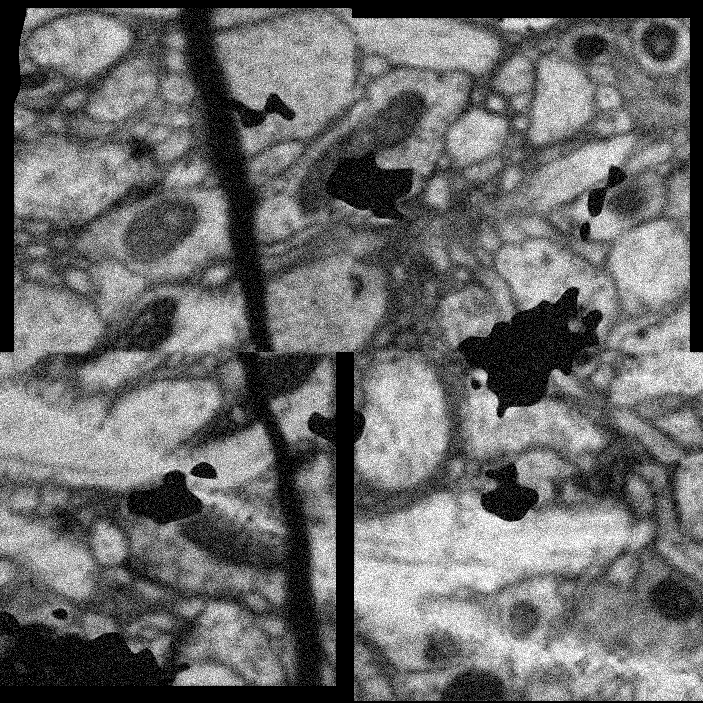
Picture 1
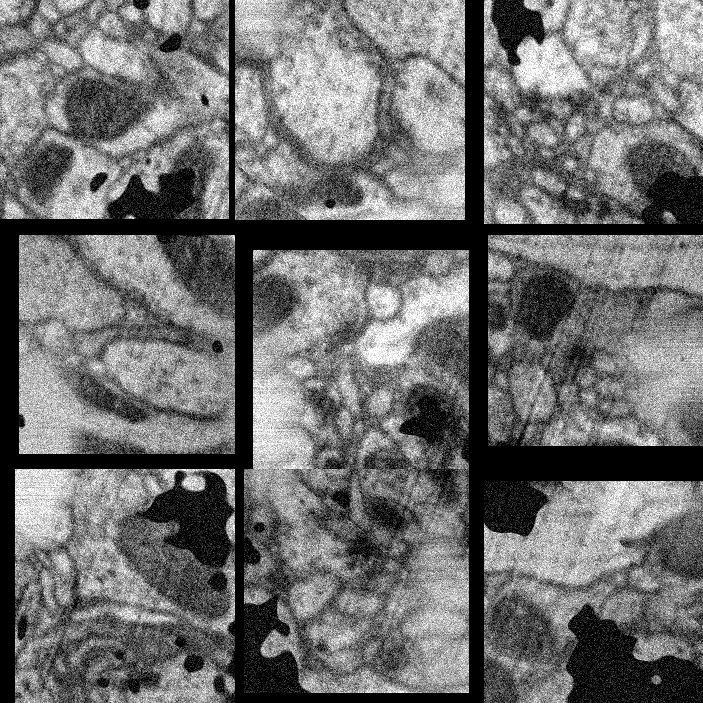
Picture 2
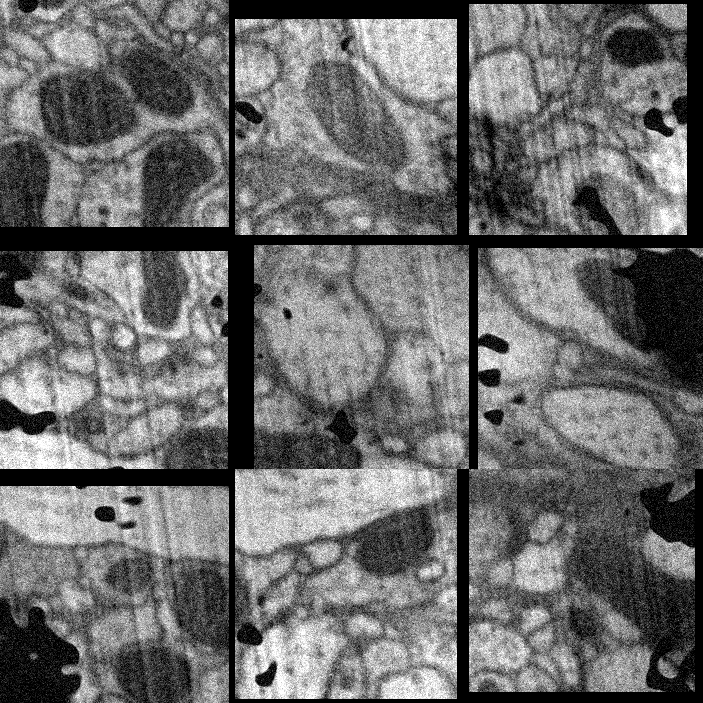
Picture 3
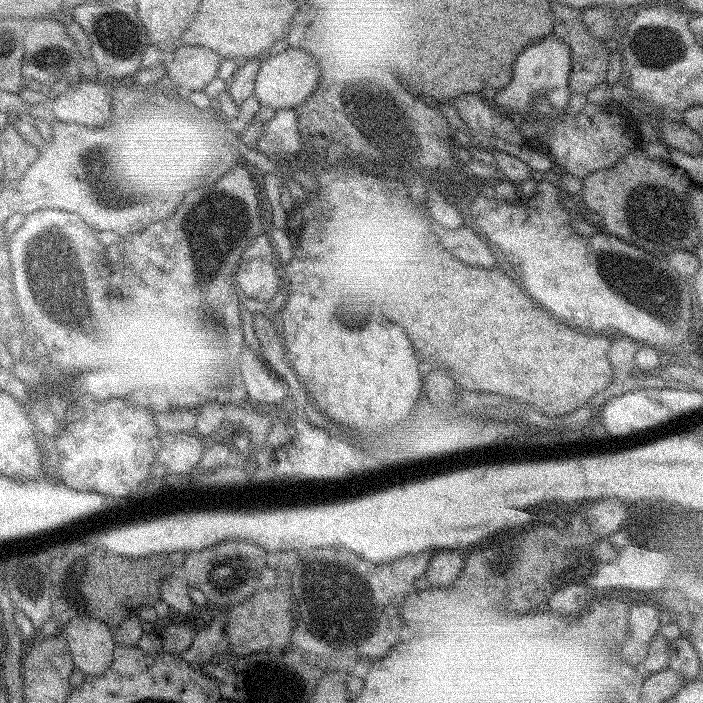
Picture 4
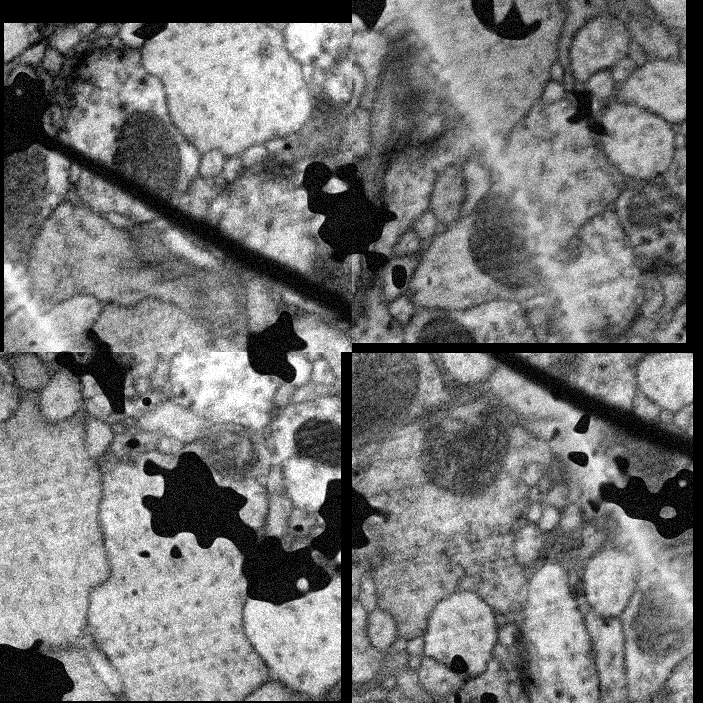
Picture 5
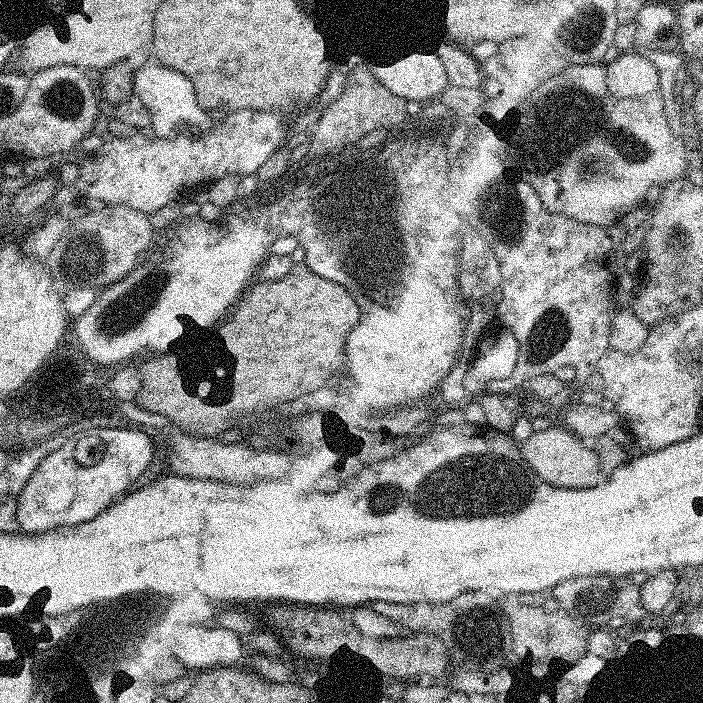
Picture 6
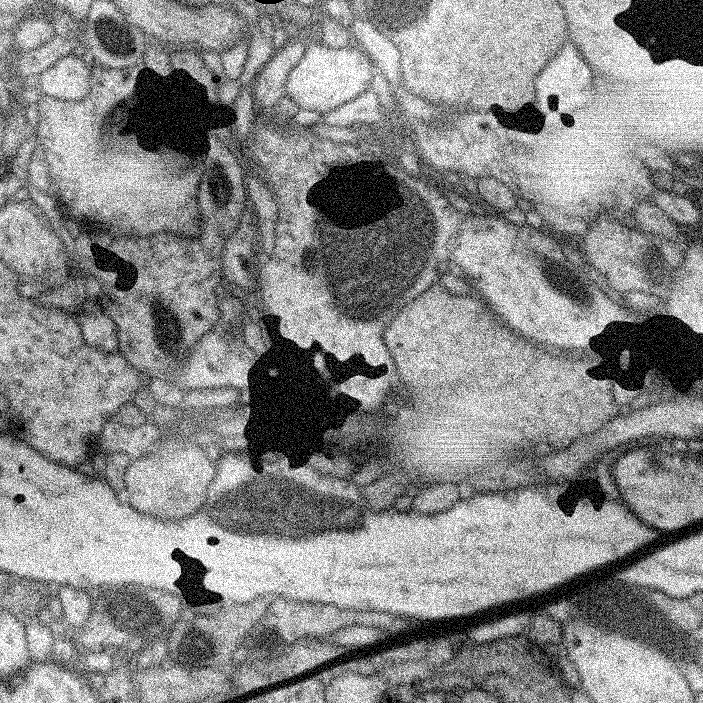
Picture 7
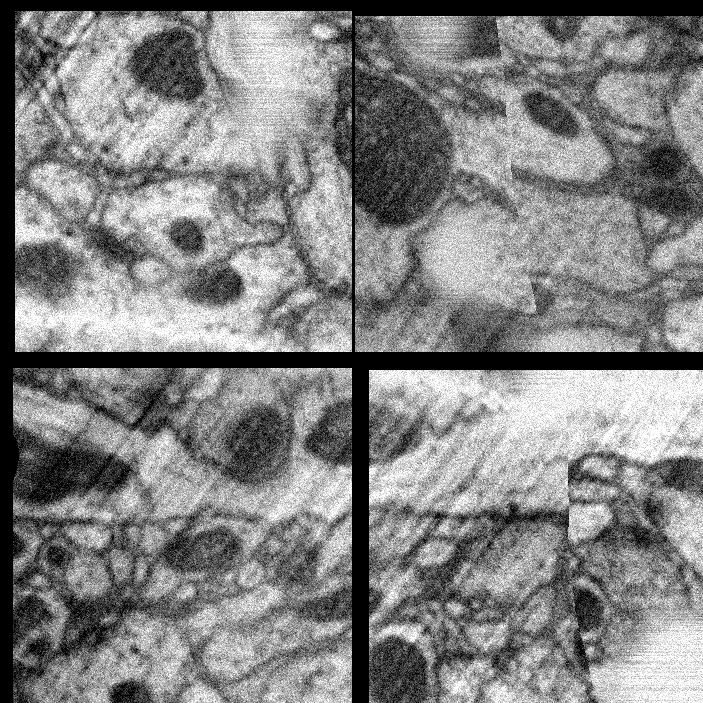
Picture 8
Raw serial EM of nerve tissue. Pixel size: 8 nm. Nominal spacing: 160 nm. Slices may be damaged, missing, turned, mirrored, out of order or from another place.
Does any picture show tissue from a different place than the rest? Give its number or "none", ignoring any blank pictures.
5

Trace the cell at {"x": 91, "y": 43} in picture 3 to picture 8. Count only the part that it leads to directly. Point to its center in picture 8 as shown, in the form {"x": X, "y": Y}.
{"x": 68, "y": 23}

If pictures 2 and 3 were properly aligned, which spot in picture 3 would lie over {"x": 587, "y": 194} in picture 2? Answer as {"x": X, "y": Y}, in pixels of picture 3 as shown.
{"x": 531, "y": 222}

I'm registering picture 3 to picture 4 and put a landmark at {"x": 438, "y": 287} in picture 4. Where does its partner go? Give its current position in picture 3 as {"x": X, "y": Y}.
{"x": 418, "y": 266}

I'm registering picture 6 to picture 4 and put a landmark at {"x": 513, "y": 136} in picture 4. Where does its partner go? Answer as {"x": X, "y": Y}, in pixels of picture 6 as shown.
{"x": 213, "y": 166}

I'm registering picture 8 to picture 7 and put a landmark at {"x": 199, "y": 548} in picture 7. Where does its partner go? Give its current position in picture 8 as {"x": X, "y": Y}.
{"x": 279, "y": 482}

